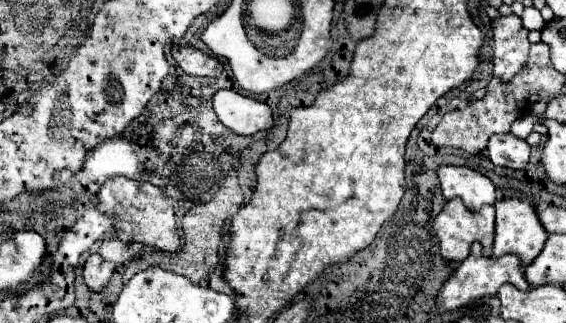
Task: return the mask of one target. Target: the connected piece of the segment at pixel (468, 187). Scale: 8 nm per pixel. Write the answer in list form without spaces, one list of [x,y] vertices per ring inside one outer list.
[[[441,166],[437,170],[443,196],[447,200],[461,198],[469,210],[481,210],[487,204],[495,204],[493,182],[471,168]]]

